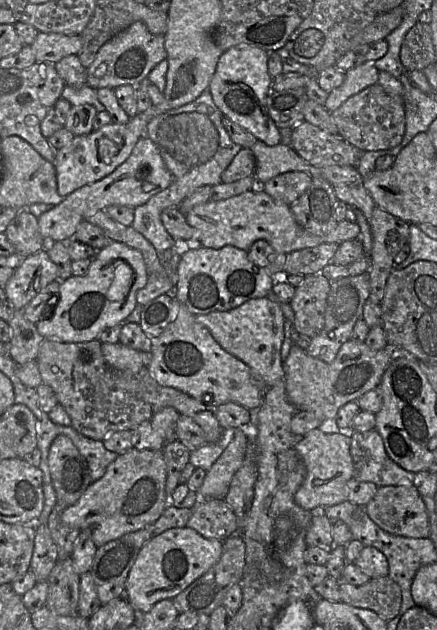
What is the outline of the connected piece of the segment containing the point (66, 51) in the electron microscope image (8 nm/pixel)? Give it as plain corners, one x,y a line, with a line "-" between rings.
39,32
31,47
36,62
56,63
68,55
77,55
82,39
80,35

